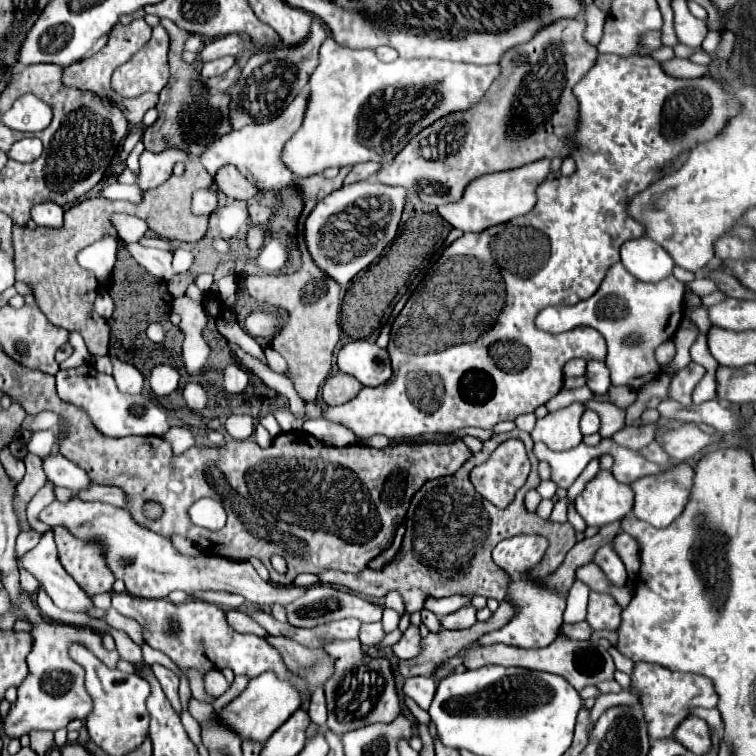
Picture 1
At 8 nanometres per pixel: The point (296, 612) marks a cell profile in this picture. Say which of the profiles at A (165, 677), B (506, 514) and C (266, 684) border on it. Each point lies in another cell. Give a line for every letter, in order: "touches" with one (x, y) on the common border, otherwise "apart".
A: apart
B: touches (345, 589)
C: apart

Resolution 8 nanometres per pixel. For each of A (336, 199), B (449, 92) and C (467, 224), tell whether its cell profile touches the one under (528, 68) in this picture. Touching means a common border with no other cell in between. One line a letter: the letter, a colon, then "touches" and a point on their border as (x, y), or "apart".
A: touches (393, 185)
B: touches (450, 114)
C: touches (493, 173)

